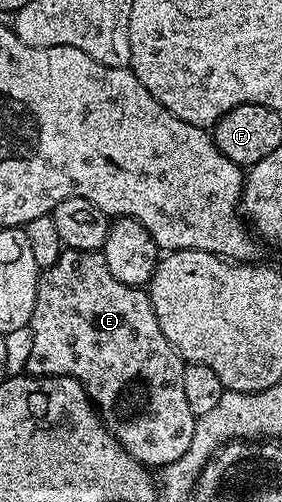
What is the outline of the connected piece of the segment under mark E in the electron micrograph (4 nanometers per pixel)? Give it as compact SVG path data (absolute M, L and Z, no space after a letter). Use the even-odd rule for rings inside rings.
M62 250L60 257L55 261L55 265L44 268L40 272L37 280L37 296L35 297L35 309L28 326L31 333L31 357L27 357L25 371L30 375L38 377L43 375L66 375L83 385L83 389L94 404L99 408L101 421L105 428L121 443L122 449L131 453L135 461L144 463L150 469L168 469L172 463L179 461L183 453L187 453L187 445L191 445L191 437L195 433L197 419L191 413L191 405L187 405L187 397L183 397L183 369L185 360L181 354L163 337L163 329L159 329L159 321L155 317L155 309L149 300L148 290L131 285L123 285L112 275L111 269L107 269L107 261L101 251L71 251Z

